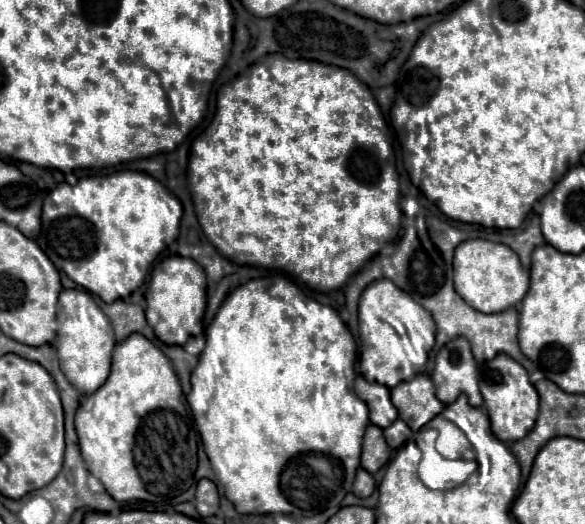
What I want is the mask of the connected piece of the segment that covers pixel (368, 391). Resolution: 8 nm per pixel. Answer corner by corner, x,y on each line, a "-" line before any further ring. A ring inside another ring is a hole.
357,376
355,394
359,394
359,398
363,398
363,402
367,402
369,420
375,426
387,428
391,422
397,420
397,410
389,398
387,386
379,386
377,382
367,382
363,376

